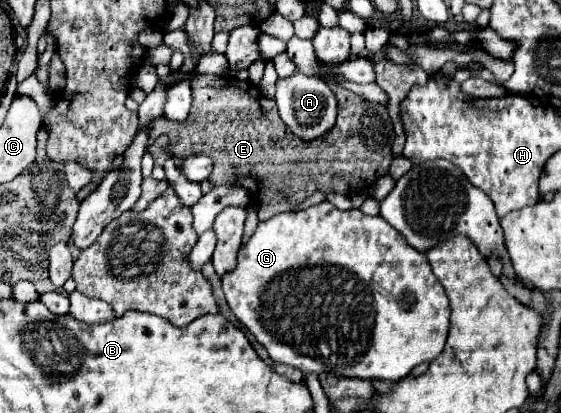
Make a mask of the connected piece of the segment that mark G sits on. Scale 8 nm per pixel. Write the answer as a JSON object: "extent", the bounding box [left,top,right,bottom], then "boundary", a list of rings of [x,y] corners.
{"extent":[221,201,451,381],"boundary":[[[329,201],[311,205],[303,211],[277,213],[271,219],[261,221],[257,225],[255,233],[251,235],[251,239],[239,247],[237,265],[235,265],[235,269],[227,271],[227,275],[221,277],[221,285],[223,285],[223,293],[225,293],[225,299],[227,299],[233,315],[241,321],[241,325],[245,325],[255,335],[255,339],[267,349],[269,357],[277,363],[287,363],[287,365],[301,369],[303,375],[333,373],[333,375],[341,375],[341,377],[401,381],[403,377],[409,375],[409,371],[415,365],[435,361],[441,355],[441,351],[447,343],[447,335],[449,335],[449,317],[451,317],[449,299],[445,295],[443,285],[433,275],[425,253],[415,251],[399,231],[395,231],[391,225],[387,225],[383,221],[383,217],[369,217],[359,209],[341,211],[341,209],[335,209]]]}

